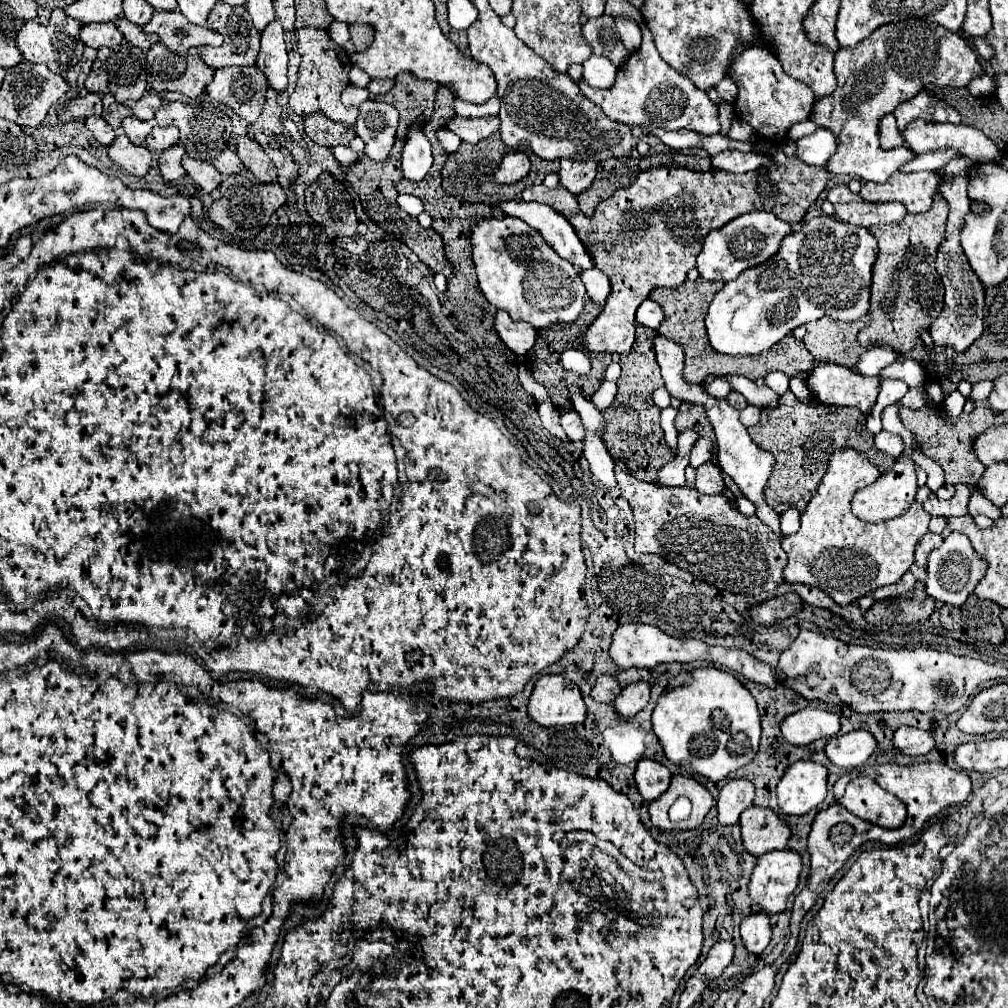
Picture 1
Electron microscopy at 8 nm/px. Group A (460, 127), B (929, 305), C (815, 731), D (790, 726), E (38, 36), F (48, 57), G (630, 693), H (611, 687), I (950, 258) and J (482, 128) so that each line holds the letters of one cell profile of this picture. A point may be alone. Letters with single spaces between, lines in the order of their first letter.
A J
B
C D
E F
G
H
I

